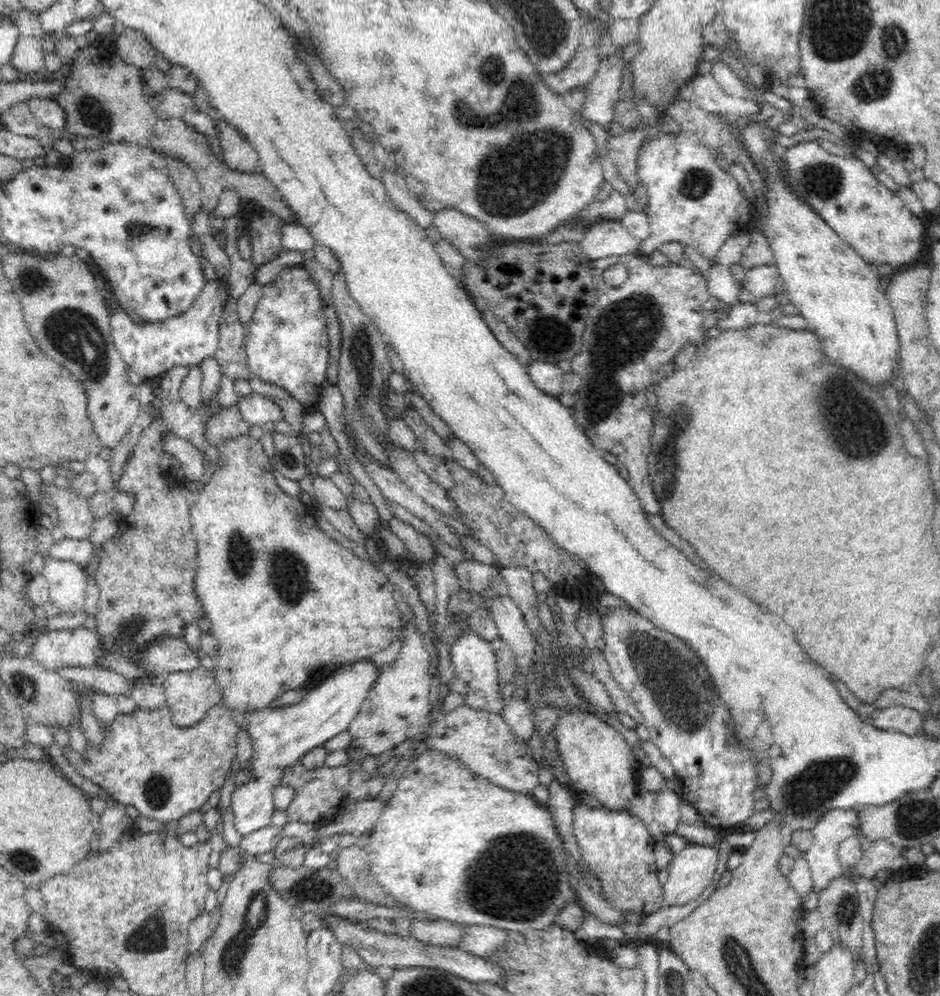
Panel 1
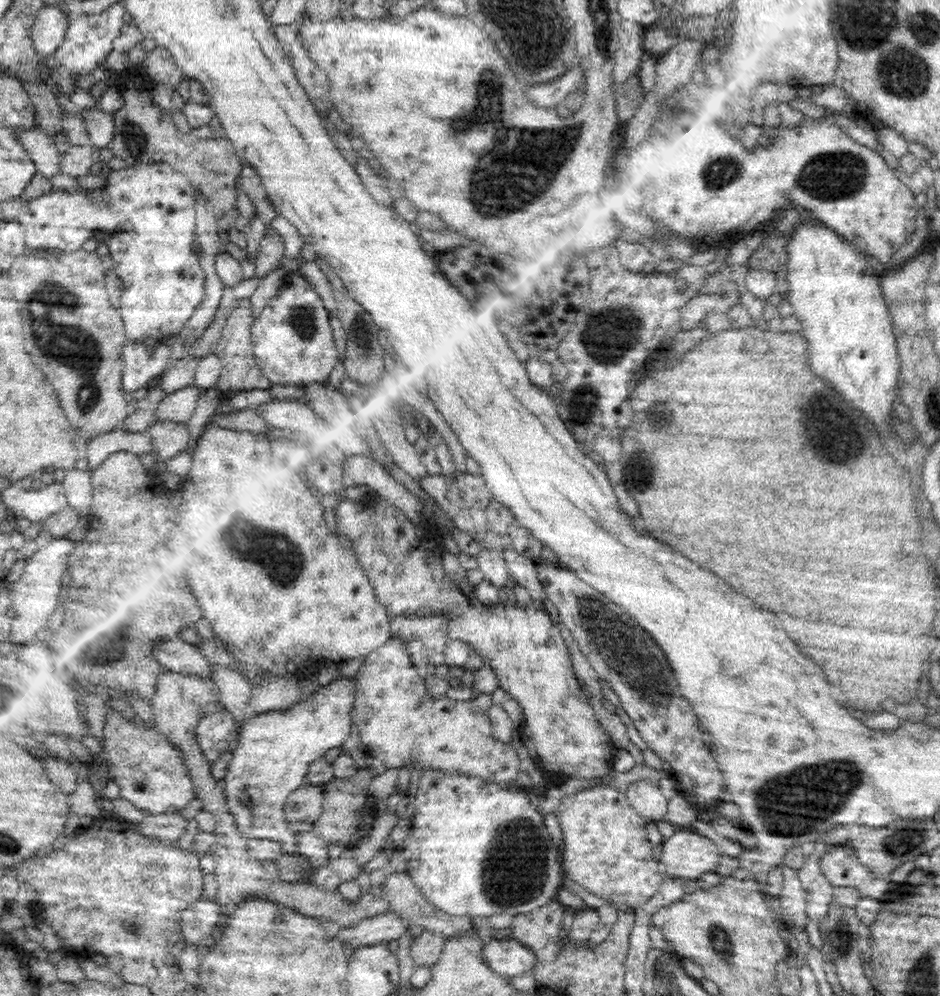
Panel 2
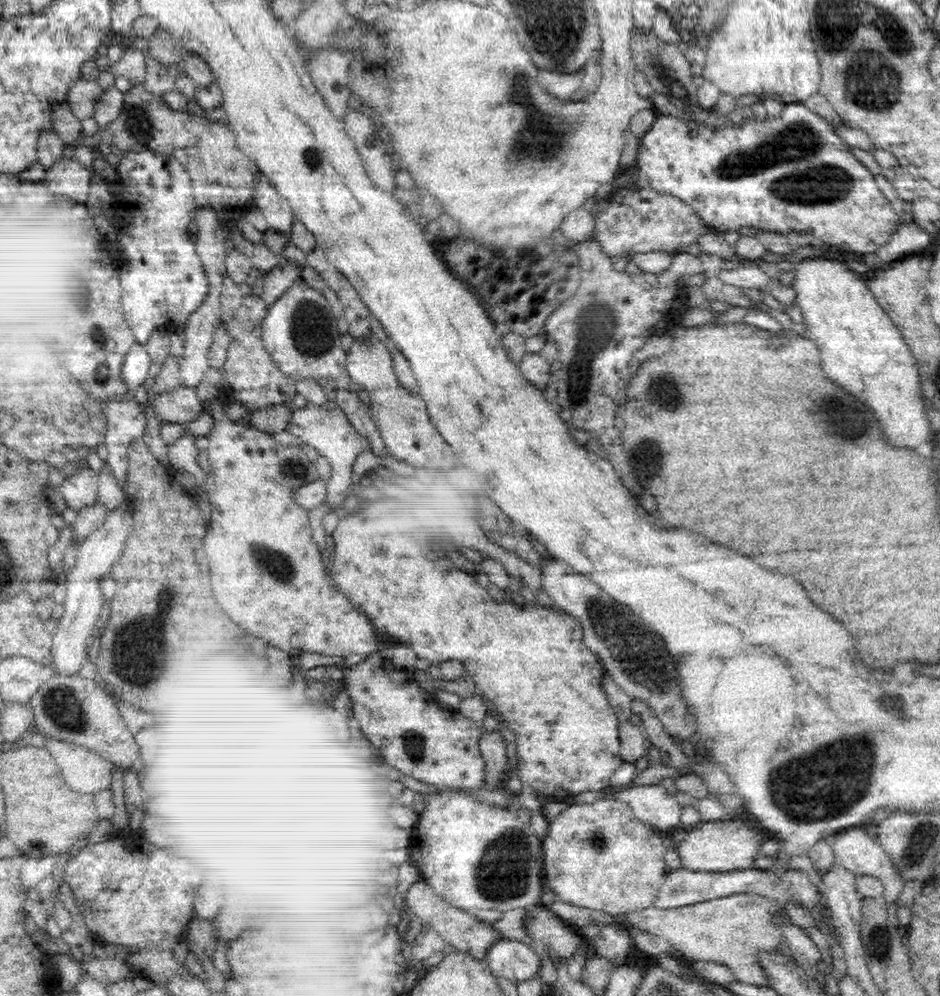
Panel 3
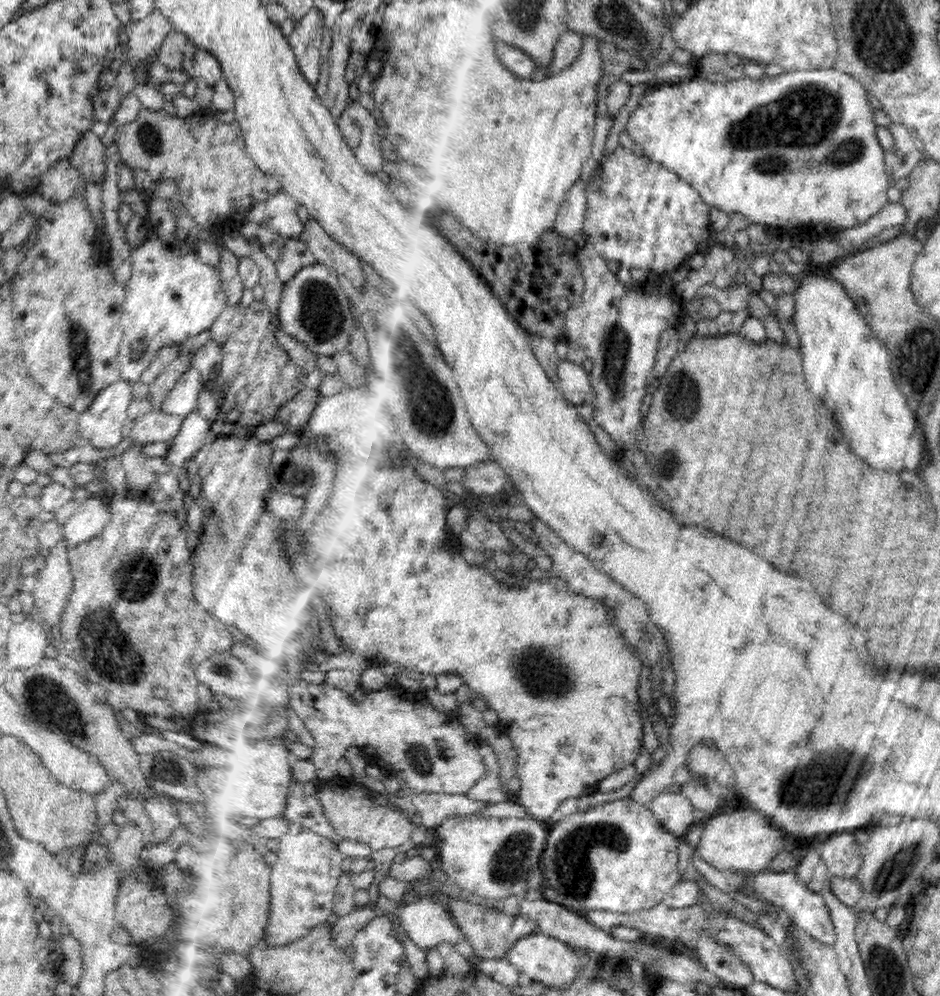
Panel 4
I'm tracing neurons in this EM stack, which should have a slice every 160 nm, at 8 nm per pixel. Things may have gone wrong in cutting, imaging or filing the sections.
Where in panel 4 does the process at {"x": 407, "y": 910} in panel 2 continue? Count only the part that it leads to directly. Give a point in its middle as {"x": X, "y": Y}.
{"x": 491, "y": 933}

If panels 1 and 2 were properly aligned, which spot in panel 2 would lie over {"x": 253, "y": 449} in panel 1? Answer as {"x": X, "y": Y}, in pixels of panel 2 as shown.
{"x": 250, "y": 459}

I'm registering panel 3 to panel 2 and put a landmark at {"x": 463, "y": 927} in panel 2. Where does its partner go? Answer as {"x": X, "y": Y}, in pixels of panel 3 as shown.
{"x": 457, "y": 925}

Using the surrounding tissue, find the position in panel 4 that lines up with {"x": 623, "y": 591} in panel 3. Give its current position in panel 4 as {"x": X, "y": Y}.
{"x": 633, "y": 583}

